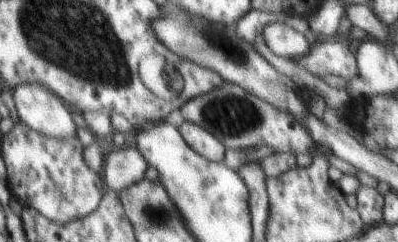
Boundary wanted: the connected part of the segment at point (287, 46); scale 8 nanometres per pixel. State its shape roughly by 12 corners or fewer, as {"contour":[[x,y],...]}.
{"contour":[[281,20],[261,31],[274,54],[294,60],[309,50],[304,36]]}

